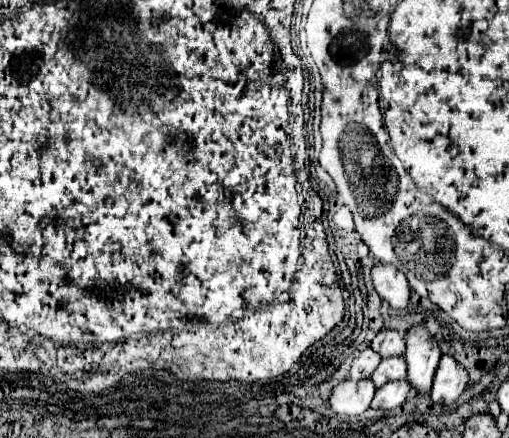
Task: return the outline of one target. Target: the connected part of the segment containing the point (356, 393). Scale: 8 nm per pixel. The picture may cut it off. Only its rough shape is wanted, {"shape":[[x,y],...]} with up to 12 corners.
{"shape":[[343,379],[331,391],[331,409],[361,415],[375,393],[373,381]]}

